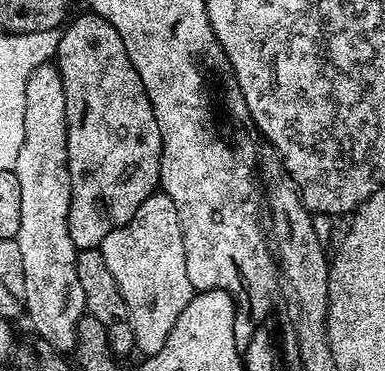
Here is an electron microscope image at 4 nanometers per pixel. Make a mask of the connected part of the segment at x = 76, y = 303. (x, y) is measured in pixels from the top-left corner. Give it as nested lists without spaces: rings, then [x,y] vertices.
[[[52,63],[40,64],[27,82],[26,113],[23,119],[24,137],[20,147],[16,174],[19,178],[19,194],[23,197],[23,218],[19,222],[17,245],[23,254],[23,312],[33,323],[32,331],[65,354],[77,343],[77,324],[86,315],[83,286],[79,286],[77,269],[78,248],[71,242],[69,233],[69,203],[71,202],[71,178],[67,162],[67,110],[63,98],[61,74]]]

